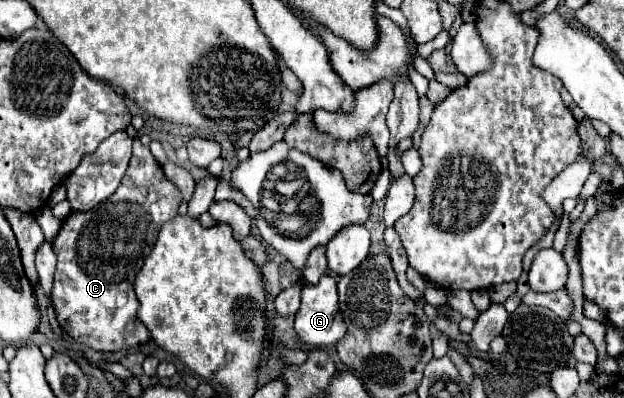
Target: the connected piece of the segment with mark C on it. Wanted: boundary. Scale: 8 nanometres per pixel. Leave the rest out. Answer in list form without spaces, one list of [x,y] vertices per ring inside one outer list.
[[[136,138],[130,166],[118,190],[90,212],[70,214],[54,240],[58,266],[52,300],[58,324],[76,342],[98,352],[114,352],[150,342],[150,332],[138,322],[134,276],[150,254],[166,220],[178,214],[182,194],[170,182],[148,146]]]

